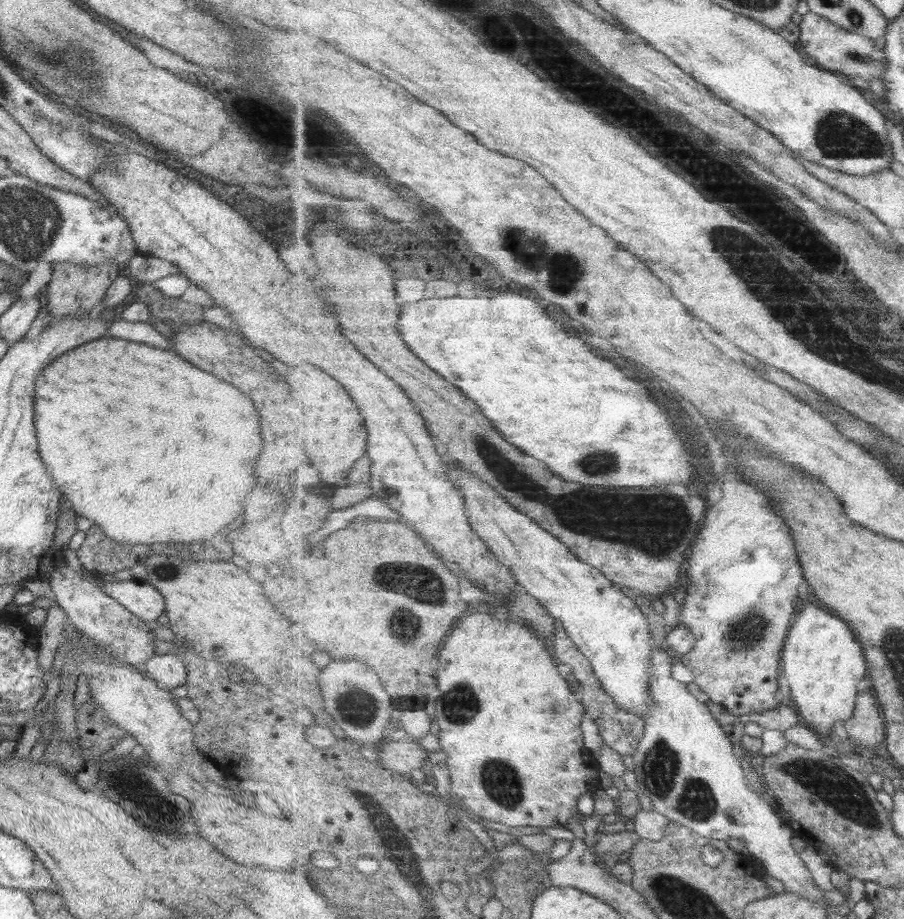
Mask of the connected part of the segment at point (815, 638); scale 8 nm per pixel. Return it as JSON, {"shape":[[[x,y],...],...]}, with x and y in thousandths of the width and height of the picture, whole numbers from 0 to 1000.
{"shape":[[[888,655],[868,697],[866,726],[874,748],[873,765],[878,767],[895,792],[923,805],[921,788],[937,785],[947,775],[950,742],[959,733],[958,714],[944,692],[942,682],[924,672],[906,655]]]}

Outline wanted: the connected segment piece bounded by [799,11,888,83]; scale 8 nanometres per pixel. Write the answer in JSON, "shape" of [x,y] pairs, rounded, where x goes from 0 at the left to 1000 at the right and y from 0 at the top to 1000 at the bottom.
{"shape":[[[897,12],[887,17],[884,29],[884,45],[904,72],[915,77],[935,81],[940,85],[949,83],[961,90],[969,85],[978,85],[980,74],[982,74],[982,59],[978,52],[968,52],[968,46],[963,41],[935,33],[926,25]]]}

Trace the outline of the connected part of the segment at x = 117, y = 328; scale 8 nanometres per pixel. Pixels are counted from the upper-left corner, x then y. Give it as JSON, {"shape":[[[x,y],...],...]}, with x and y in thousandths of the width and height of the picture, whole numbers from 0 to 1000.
{"shape":[[[132,347],[117,357],[116,365],[123,368],[165,374],[165,376],[180,379],[180,381],[190,381],[190,379],[187,379],[187,369],[184,369],[176,361],[171,360],[171,358],[162,350],[145,351],[138,350],[136,347]]]}

